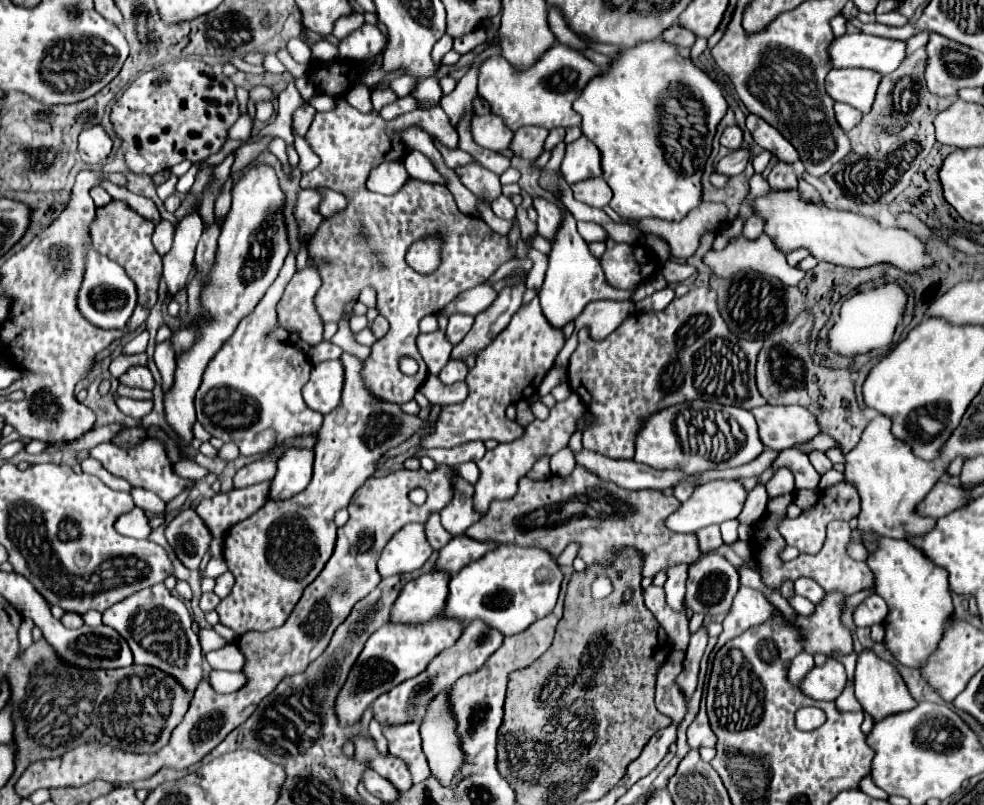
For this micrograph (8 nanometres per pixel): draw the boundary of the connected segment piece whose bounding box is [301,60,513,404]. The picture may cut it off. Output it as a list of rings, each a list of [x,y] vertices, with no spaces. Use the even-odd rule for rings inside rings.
[[[337,60],[315,64],[313,70],[317,80],[329,76],[331,82],[345,80],[345,84],[315,84],[317,94],[333,96],[337,106],[331,112],[315,112],[311,128],[305,134],[307,144],[321,158],[321,164],[315,168],[315,172],[303,174],[301,188],[325,186],[341,192],[349,200],[345,212],[321,222],[309,244],[309,254],[315,258],[323,278],[323,286],[315,296],[315,304],[325,322],[337,322],[341,318],[343,306],[351,298],[357,298],[365,286],[375,286],[377,308],[381,316],[389,320],[391,328],[381,340],[373,344],[371,356],[363,366],[363,378],[371,394],[377,398],[389,400],[393,404],[405,404],[415,396],[427,378],[427,364],[423,362],[415,344],[419,336],[419,320],[423,316],[441,312],[461,292],[487,282],[501,264],[513,258],[513,252],[509,238],[495,234],[481,218],[461,214],[453,194],[441,184],[409,180],[393,196],[379,196],[365,190],[369,170],[381,162],[403,160],[405,144],[401,142],[401,130],[407,126],[421,126],[431,138],[437,138],[447,148],[457,148],[457,132],[449,124],[449,118],[441,106],[425,112],[413,110],[387,122],[375,110],[361,114],[357,108],[345,102],[343,92],[351,88],[359,74],[359,70],[353,70],[351,64]],[[435,232],[447,234],[443,262],[437,272],[421,276],[407,266],[405,252],[415,240]],[[401,356],[413,356],[419,362],[419,372],[405,376],[399,370]]]

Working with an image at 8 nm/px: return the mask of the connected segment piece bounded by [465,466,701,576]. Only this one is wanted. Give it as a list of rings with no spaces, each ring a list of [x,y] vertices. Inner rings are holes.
[[[575,466],[573,474],[569,476],[547,476],[545,480],[531,480],[523,476],[519,480],[519,490],[511,500],[505,502],[493,502],[493,508],[483,516],[483,520],[475,522],[465,534],[475,538],[475,540],[493,540],[497,544],[517,544],[517,546],[537,546],[545,548],[553,556],[559,556],[569,542],[579,542],[581,552],[579,556],[585,560],[585,564],[593,562],[611,562],[615,554],[625,548],[633,546],[639,552],[643,552],[643,576],[655,576],[663,568],[671,568],[675,564],[693,564],[699,560],[701,550],[697,544],[697,534],[679,534],[679,532],[669,532],[665,528],[667,516],[671,516],[681,502],[675,496],[665,496],[663,492],[657,490],[625,490],[617,488],[617,484],[609,484],[607,480],[597,480],[593,472],[585,472],[585,468]]]

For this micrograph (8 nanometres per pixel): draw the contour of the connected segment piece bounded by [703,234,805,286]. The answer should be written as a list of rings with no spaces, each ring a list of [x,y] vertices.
[[[761,234],[757,240],[747,240],[745,236],[735,236],[729,240],[729,244],[723,248],[723,250],[709,250],[705,256],[703,256],[703,262],[715,272],[715,276],[719,278],[725,278],[725,276],[735,276],[737,272],[743,272],[743,270],[755,270],[755,272],[761,272],[761,274],[767,274],[767,276],[773,276],[777,280],[781,280],[785,286],[797,285],[805,276],[805,272],[799,268],[793,268],[787,264],[785,260],[785,254],[781,254],[775,244],[769,240],[767,234]]]

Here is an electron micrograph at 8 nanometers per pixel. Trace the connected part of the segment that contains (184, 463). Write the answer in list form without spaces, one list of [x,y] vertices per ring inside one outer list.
[[[183,454],[183,460],[175,464],[175,472],[177,472],[181,478],[193,478],[193,480],[199,480],[199,478],[205,478],[209,470],[197,466],[193,460],[189,460],[189,458]]]

